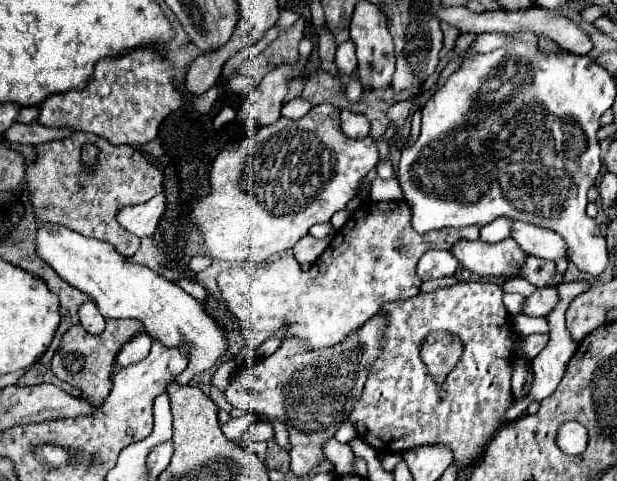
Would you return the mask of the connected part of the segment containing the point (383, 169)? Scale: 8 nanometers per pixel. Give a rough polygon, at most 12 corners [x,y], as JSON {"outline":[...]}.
{"outline":[[391,159],[379,161],[377,175],[381,179],[395,177],[395,165]]}

